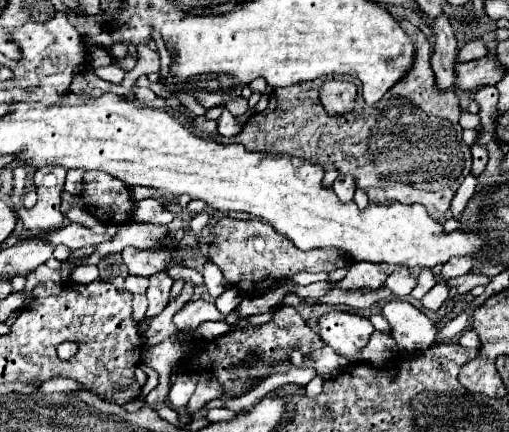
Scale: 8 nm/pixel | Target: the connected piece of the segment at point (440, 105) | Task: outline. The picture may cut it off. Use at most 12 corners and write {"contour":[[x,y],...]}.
{"contour":[[427,36],[377,110],[331,118],[325,78],[273,92],[216,142],[305,158],[325,184],[443,218],[471,172],[453,90]]}

